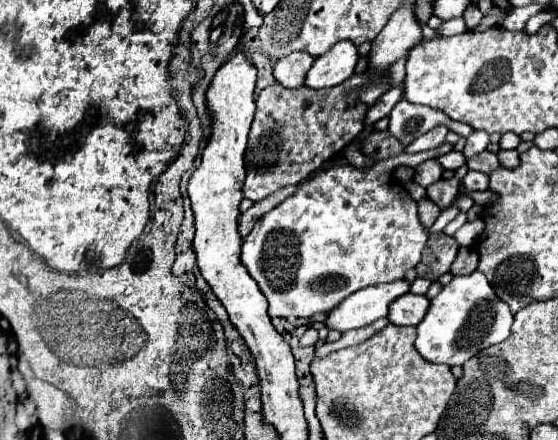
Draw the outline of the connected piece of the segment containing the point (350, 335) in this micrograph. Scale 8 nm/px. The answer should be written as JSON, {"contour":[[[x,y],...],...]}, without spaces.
{"contour":[[[380,318],[365,327],[348,330],[342,334],[339,340],[335,342],[326,342],[322,347],[317,348],[313,361],[314,359],[325,357],[332,351],[337,351],[361,343],[372,337],[372,335],[378,333],[378,331],[382,330],[388,324],[389,320],[387,318]]]}

